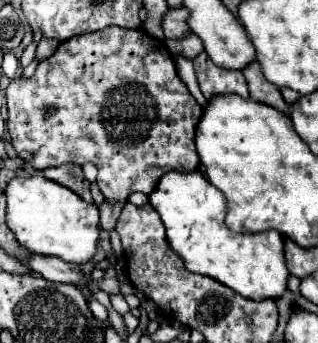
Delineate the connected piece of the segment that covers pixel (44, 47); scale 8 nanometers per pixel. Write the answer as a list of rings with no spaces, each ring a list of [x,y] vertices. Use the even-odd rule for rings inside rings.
[[[42,39],[40,43],[38,43],[38,53],[36,53],[36,59],[38,61],[44,61],[44,59],[48,59],[52,53],[56,53],[56,49],[60,47],[60,39]]]

